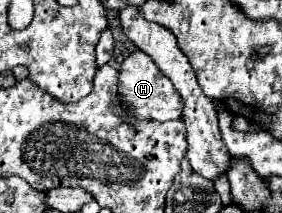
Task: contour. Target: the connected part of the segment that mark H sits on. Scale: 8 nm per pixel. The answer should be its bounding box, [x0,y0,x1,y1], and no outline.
[120,50,184,122]

